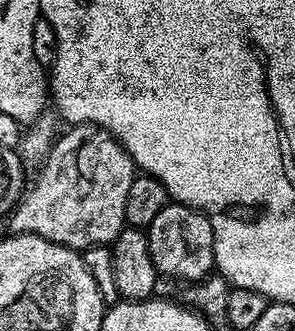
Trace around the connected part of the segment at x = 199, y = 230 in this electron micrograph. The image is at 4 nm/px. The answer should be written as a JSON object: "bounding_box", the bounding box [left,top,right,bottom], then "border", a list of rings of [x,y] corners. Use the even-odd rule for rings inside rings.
{"bounding_box":[146,202,216,283],"border":[[[168,202],[146,228],[150,257],[161,276],[186,283],[196,283],[213,274],[216,266],[214,257],[214,233],[203,211],[195,211],[185,203]]]}

